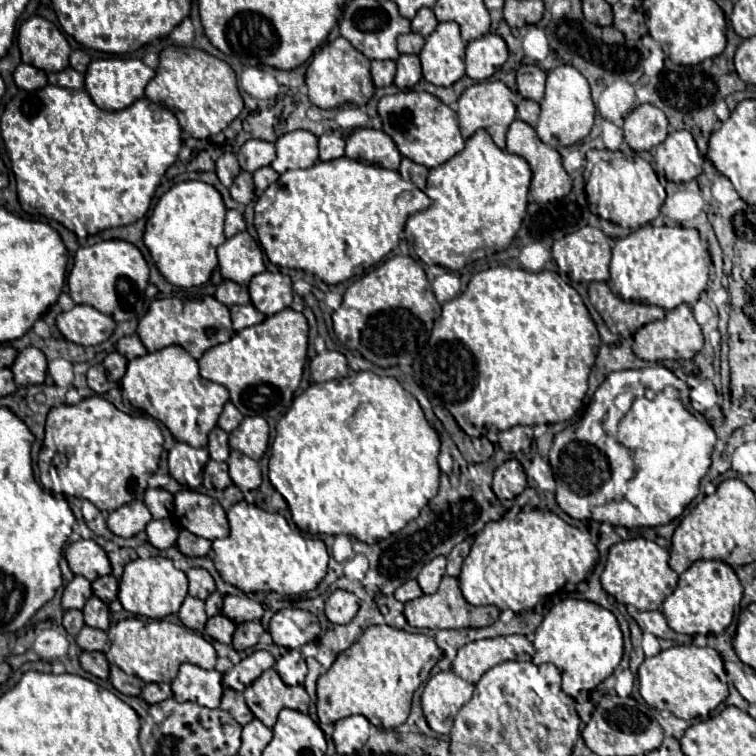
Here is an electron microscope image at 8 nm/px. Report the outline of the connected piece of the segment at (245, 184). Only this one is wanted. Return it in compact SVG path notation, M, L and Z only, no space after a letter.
M240 172L240 176L236 176L230 194L236 202L240 204L248 204L254 198L254 180L250 172Z

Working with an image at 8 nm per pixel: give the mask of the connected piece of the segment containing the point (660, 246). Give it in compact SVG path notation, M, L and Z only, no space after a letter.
M648 224L626 238L618 238L611 253L608 285L622 300L640 300L672 310L678 304L694 304L706 290L710 254L698 230L682 226L654 228Z

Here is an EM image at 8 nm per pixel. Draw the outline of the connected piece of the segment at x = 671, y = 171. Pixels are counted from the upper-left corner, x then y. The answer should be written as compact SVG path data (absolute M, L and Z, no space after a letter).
M680 130L670 132L668 138L652 150L652 154L654 154L654 162L656 162L658 170L662 170L666 180L670 180L670 182L690 182L702 172L704 156L698 152L698 146L690 132L680 132Z

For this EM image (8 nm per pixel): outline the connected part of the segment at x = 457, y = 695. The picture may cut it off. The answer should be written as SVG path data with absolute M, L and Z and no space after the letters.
M452 670L432 676L422 692L422 710L428 726L438 734L448 734L454 716L470 700L474 686L458 678Z

